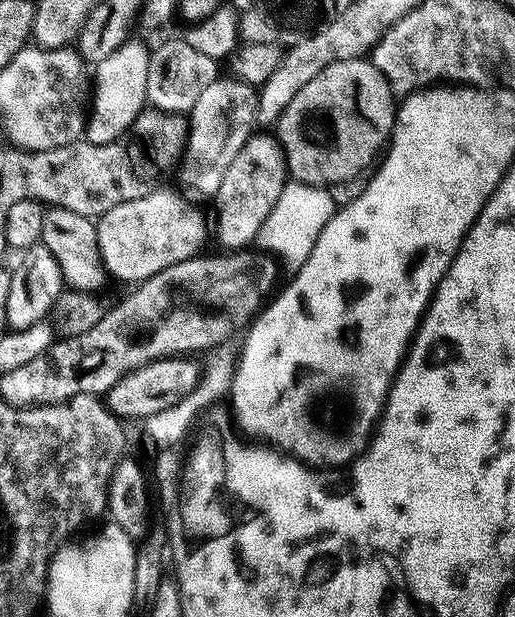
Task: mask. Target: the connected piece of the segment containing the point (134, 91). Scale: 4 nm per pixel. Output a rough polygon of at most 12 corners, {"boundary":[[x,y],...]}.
{"boundary":[[126,41],[95,65],[90,144],[146,107],[148,47]]}

